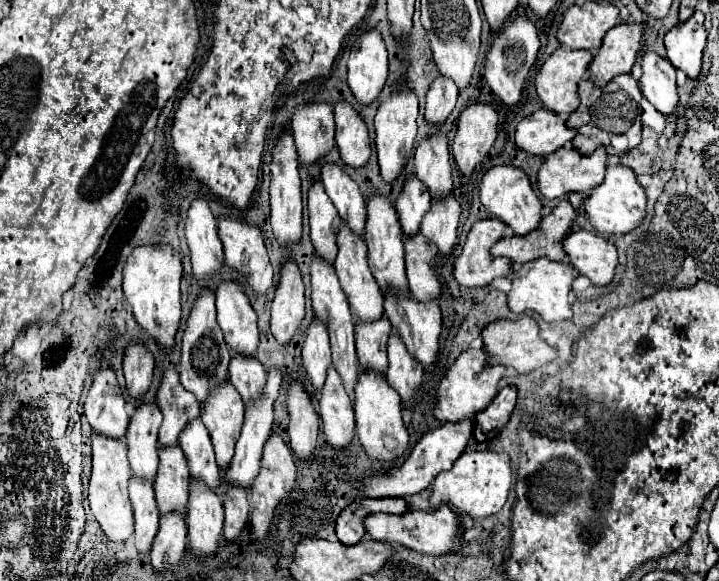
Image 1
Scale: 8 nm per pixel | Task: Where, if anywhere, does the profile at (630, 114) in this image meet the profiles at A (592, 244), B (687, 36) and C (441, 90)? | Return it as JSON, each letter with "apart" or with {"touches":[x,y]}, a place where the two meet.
{"A":"apart","B":"apart","C":"apart"}

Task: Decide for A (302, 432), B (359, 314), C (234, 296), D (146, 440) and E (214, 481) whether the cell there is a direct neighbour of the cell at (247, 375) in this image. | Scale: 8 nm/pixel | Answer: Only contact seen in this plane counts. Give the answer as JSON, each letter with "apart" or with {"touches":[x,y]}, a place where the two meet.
{"A":"apart","B":"apart","C":{"touches":[243,356]},"D":"apart","E":"apart"}

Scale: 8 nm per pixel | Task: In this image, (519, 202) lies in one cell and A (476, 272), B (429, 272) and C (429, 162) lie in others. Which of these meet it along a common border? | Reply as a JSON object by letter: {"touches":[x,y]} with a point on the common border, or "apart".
{"A":{"touches":[501,220]},"B":"apart","C":"apart"}

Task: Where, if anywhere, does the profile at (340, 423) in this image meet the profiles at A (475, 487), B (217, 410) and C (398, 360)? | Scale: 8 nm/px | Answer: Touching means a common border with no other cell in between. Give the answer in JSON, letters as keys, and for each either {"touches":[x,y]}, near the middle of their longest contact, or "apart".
{"A":"apart","B":"apart","C":"apart"}

